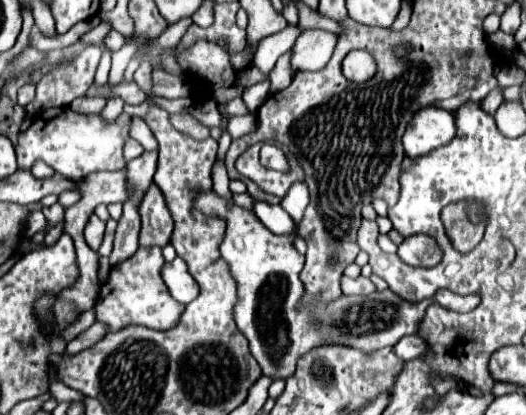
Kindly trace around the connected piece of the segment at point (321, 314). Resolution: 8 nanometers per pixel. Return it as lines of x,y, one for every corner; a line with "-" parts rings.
301,182
293,184
287,198
281,202
295,220
295,232
291,232
291,236
275,236
259,224
259,218
253,212
245,208
239,208
239,212
227,212
225,220
227,252
221,254
231,266
231,274
239,288
235,322
247,336
251,354
259,362
263,376
273,380
289,378
295,372
299,356
305,356
319,344
347,344
349,348
359,348
367,354
385,346
395,346
403,336
417,334
415,328
419,328
419,320
427,304
431,304
431,300
407,304
407,300
399,300
395,292
383,290
369,296
341,296
331,304
315,304
315,308
301,306
305,288
299,274
305,264
305,256
295,250
293,240
307,204
307,186

